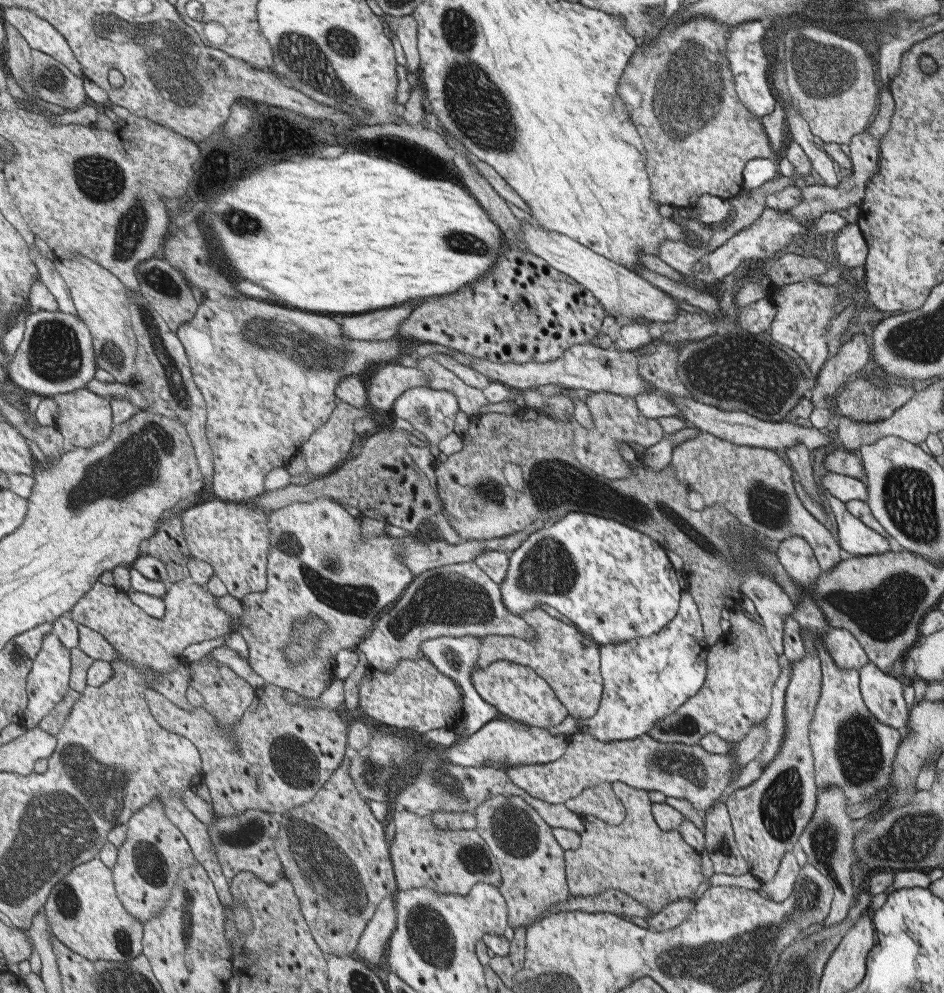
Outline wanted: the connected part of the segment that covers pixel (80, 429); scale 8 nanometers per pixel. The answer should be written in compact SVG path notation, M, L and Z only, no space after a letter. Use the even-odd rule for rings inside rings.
M88 387L68 394L57 394L54 398L59 402L61 408L58 427L64 436L77 447L90 448L92 445L106 442L111 438L116 425L112 399L100 396Z

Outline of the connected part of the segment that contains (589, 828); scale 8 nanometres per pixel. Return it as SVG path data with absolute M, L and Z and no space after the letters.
M623 782L611 783L616 796L625 806L625 819L617 825L605 823L594 815L584 815L584 831L580 832L581 845L576 850L565 850L566 883L572 896L597 896L607 888L615 888L629 894L640 901L642 906L649 908L654 915L658 914L667 904L678 901L694 901L696 890L706 875L702 872L700 852L688 845L678 830L664 831L654 817L653 803L648 791L632 788Z

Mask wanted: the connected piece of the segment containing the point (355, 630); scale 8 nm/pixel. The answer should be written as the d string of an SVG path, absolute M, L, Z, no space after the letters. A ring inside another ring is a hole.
M318 499L318 501L310 503L304 502L296 504L312 504L312 506L308 506L312 512L286 512L286 508L284 508L271 512L270 514L269 525L272 527L271 539L273 543L270 554L269 589L266 592L249 594L243 599L247 614L245 614L244 619L242 619L242 629L240 629L240 633L246 639L250 647L250 661L252 666L260 676L263 676L267 680L268 683L276 684L282 688L299 692L306 698L317 699L320 698L328 688L330 688L330 684L332 684L336 678L336 669L338 666L337 656L341 653L341 650L354 649L362 640L365 640L366 637L371 634L372 627L374 627L374 620L378 619L378 616L381 616L382 612L384 612L384 608L386 608L388 604L400 600L402 592L405 592L405 590L408 589L408 586L412 582L412 573L410 569L400 561L400 552L404 550L402 549L402 546L404 546L402 538L393 538L385 532L382 537L364 537L363 524L360 524L358 517L354 512L331 499ZM311 618L320 618L322 622L326 622L326 626L330 628L330 631L328 631L328 637L317 642L317 654L315 654L315 656L308 656L303 660L303 662L295 664L295 662L292 662L289 659L288 654L286 653L286 648L292 641L296 641L297 626L299 623L308 623Z

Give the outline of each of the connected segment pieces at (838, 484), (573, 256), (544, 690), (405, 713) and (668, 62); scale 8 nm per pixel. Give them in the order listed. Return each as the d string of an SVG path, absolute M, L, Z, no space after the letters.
M829 472L822 477L822 486L842 503L867 503L867 486L860 480Z
M529 221L521 223L521 235L532 254L543 258L556 270L576 279L576 282L591 290L610 316L626 316L632 321L674 322L680 311L683 311L678 307L677 300L668 296L668 293L648 282L634 270L628 270L620 263L612 262L612 259L596 254L596 251L568 235L544 230L542 226L537 226L535 222L530 223Z
M497 660L488 668L475 666L472 680L478 694L490 705L495 706L502 715L525 722L530 727L550 728L560 724L570 714L570 710L555 690L548 688L548 682L529 666Z
M419 656L416 660L403 658L389 672L369 667L358 687L358 708L376 721L390 726L412 728L422 733L428 730L444 730L444 727L454 731L464 726L467 717L463 690L459 683L446 676L425 656Z
M698 16L682 22L672 22L648 46L636 50L634 59L624 70L620 81L620 94L636 114L634 124L644 133L648 142L646 150L652 157L652 196L657 203L673 207L692 207L701 196L710 194L723 199L736 197L742 189L743 170L753 158L778 161L780 150L770 146L767 132L760 116L752 114L737 95L737 86L731 60L727 58L727 44L733 26Z

